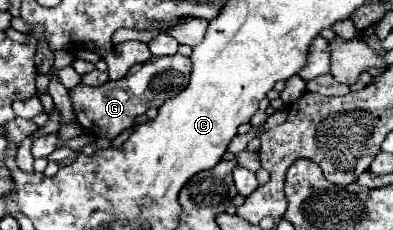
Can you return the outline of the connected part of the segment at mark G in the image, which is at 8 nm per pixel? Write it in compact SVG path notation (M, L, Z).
M173 54L173 56L163 56L163 58L151 58L149 62L137 64L127 72L127 76L117 80L117 82L107 82L103 86L91 88L85 84L75 86L71 94L73 102L73 112L77 116L77 122L85 126L91 134L97 138L109 138L115 140L125 128L133 126L133 120L141 114L145 114L151 106L159 108L165 100L177 96L189 82L191 74L191 62L185 56Z

